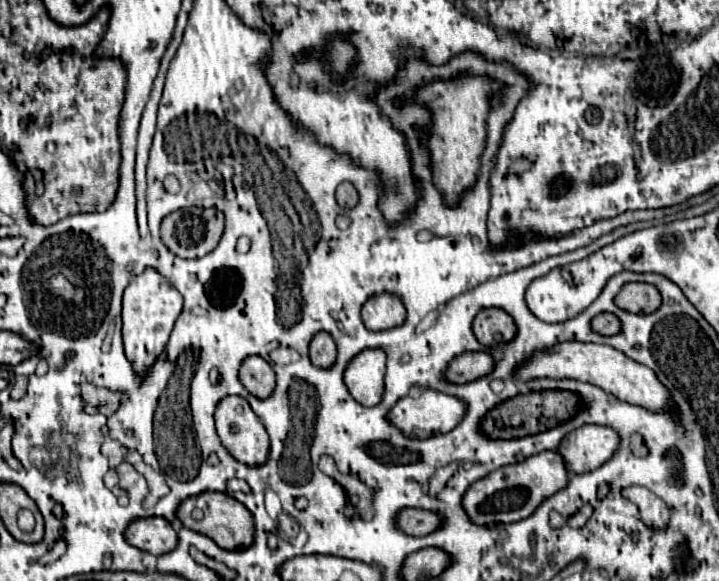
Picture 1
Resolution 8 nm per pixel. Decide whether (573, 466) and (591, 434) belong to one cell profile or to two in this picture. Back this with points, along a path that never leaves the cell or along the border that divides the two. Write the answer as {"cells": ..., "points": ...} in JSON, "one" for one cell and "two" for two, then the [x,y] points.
{"cells":"one","points":[[579,455]]}

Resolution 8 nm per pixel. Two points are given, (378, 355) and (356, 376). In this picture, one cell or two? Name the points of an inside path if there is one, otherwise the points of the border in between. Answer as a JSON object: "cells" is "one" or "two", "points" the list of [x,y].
{"cells":"one","points":[[370,368]]}

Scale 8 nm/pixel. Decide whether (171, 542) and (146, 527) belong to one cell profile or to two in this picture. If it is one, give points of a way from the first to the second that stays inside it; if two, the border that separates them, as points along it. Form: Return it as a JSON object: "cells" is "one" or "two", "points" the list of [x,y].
{"cells":"one","points":[[171,540]]}

